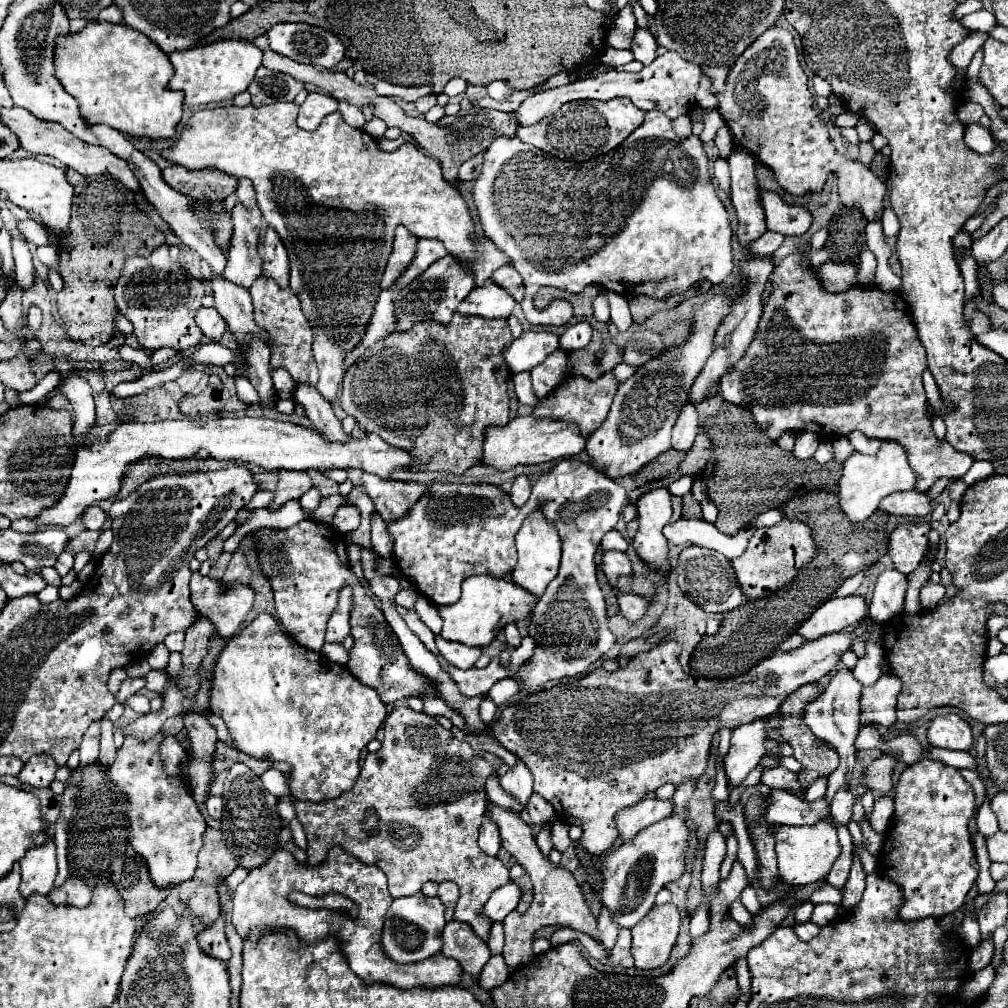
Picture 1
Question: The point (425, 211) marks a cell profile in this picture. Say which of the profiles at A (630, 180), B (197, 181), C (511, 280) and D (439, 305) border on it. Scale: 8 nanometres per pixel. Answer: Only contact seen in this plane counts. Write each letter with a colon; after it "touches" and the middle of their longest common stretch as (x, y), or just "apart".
A: touches (499, 249)
B: touches (205, 168)
C: touches (499, 267)
D: touches (464, 265)

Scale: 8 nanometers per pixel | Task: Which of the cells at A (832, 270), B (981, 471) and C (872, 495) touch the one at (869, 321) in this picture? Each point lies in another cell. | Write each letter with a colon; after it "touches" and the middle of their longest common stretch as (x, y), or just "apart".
A: touches (828, 289)
B: touches (968, 469)
C: touches (907, 456)

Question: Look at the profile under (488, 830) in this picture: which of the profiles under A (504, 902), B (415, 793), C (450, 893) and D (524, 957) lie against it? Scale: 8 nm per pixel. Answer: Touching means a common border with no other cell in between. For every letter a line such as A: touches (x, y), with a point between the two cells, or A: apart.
A: apart
B: touches (477, 840)
C: apart
D: touches (497, 828)

